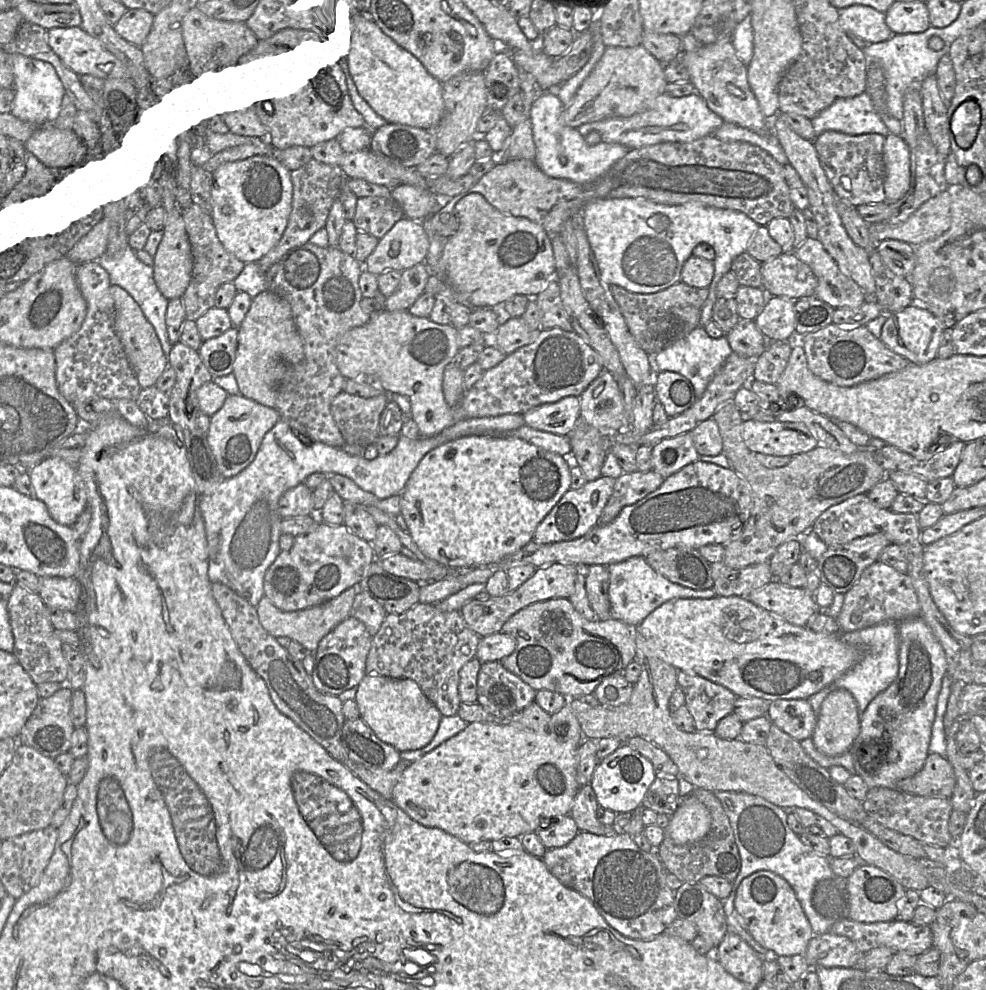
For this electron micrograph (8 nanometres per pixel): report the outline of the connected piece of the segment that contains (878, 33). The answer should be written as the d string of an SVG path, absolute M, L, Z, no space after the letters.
M851 5L838 10L839 22L848 37L857 37L866 43L888 40L892 31L886 25L885 13L863 5Z

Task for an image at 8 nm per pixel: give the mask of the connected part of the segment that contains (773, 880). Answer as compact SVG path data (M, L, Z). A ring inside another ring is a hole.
M761 870L743 879L736 891L734 908L738 921L753 939L779 957L804 955L814 936L794 890L771 871Z

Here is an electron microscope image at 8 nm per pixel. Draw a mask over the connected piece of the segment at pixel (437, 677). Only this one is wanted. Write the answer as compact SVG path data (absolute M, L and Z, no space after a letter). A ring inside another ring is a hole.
M417 603L402 614L387 614L372 637L366 674L415 681L443 716L458 712L460 669L476 655L481 637L472 631L460 611L439 611L433 604Z

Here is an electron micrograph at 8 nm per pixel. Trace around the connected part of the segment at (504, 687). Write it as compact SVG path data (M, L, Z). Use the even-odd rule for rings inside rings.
M499 662L481 664L477 678L477 702L488 712L509 717L535 700L536 691Z

